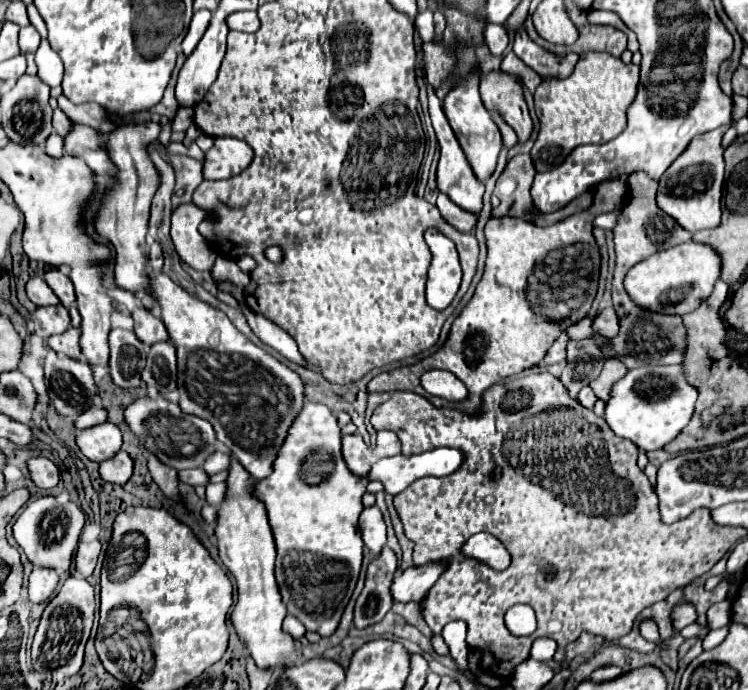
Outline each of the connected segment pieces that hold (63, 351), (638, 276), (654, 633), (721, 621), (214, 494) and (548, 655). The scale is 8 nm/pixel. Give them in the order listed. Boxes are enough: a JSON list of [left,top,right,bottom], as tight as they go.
[[48,327,80,359],[624,241,720,315],[640,621,660,643],[708,601,730,629],[206,483,226,507],[530,637,557,661]]

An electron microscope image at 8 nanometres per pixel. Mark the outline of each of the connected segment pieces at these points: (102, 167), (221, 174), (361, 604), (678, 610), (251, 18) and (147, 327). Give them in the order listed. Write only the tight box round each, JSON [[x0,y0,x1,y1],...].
[[64,123,112,185],[204,137,254,179],[354,547,396,629],[672,603,697,631],[228,11,260,33],[132,307,168,345]]

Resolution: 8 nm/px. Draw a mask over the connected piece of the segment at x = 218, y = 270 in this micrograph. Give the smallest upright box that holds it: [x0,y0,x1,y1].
[212,255,250,287]

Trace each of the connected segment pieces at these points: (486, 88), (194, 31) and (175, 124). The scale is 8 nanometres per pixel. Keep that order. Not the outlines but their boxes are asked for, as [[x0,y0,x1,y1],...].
[[480,70,532,143],[182,11,210,57],[172,107,194,131]]

